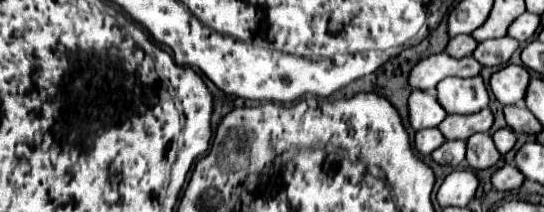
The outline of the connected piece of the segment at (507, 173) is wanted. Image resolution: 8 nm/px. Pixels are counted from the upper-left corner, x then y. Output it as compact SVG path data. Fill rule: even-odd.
M505 164L503 168L495 170L491 176L491 184L495 190L513 190L513 188L521 186L523 180L525 180L523 174L511 164Z

